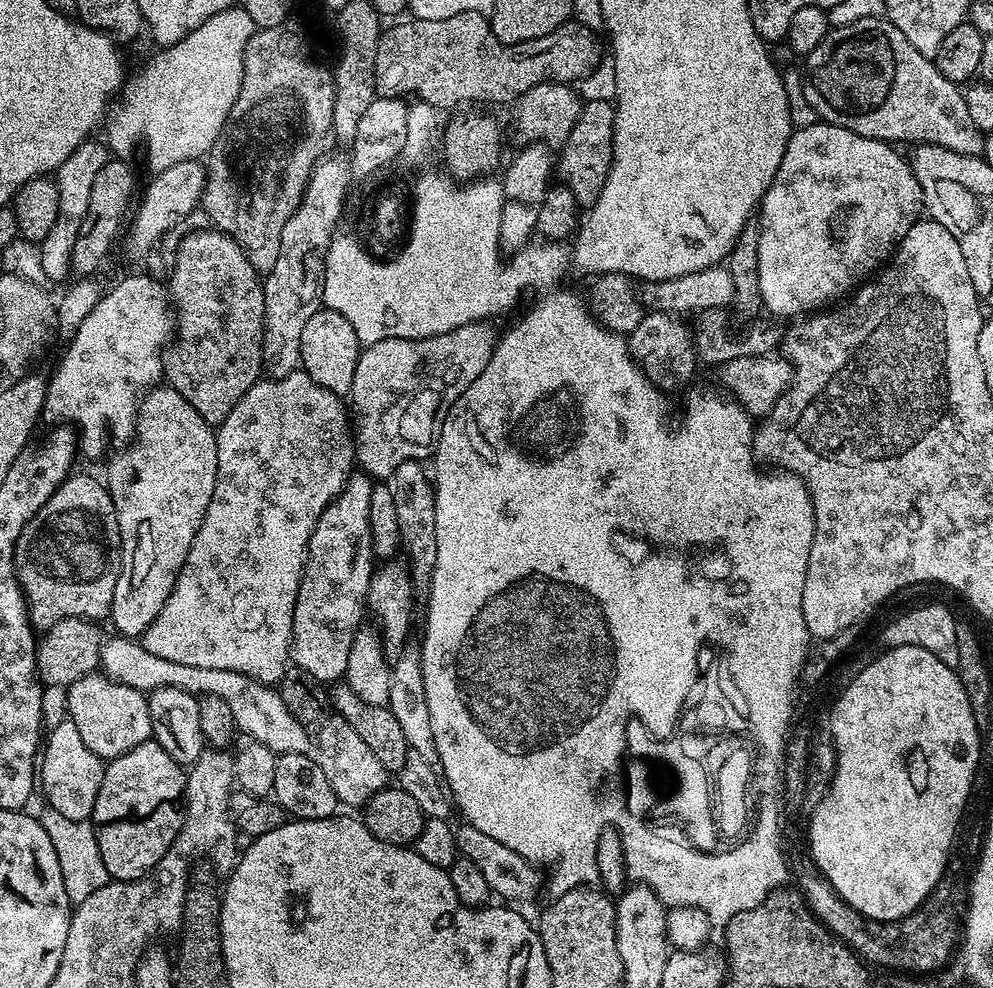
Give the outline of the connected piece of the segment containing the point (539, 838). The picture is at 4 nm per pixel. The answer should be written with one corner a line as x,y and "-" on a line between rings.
556,288
548,292
508,333
501,335
496,341
496,349
492,351
490,362
482,374
458,399
453,402
448,411
448,417
440,431
434,449
436,460
436,476
434,472
434,487
436,489
436,565
432,575
432,587
428,589
428,621
424,624
424,640
420,644
420,665
422,678
426,682
426,702
430,706
430,727
434,730
434,746
438,750
439,771
446,781
447,791
454,801
458,812
464,815
467,823
473,824
478,830
503,846
516,851
524,860
537,866
552,864
552,880
561,884
561,889
592,886
600,876
600,864
596,861
596,851
600,848
600,832
605,831
605,824
600,821
600,808
618,798
620,784
618,783
618,766
622,764
622,748
620,748
620,716
628,716
628,708
636,708
636,746
640,744
640,726
644,726
644,746
662,746
666,742
676,742
698,728
702,722
700,710
704,706
712,706
718,710
740,710
746,712
746,718
762,718
762,720
726,720
726,742
744,746
744,726
772,726
780,737
783,736
784,725
787,723
789,709
789,689
796,669
800,667
800,659
804,650
804,633
800,616
800,587
806,581
806,570
810,562
810,546
814,542
816,523
814,522
814,506
806,486
792,472
783,470
760,470
758,461
752,454
752,437
754,435
754,420
737,400
723,391
712,388
696,388
688,396
684,404
684,425
681,428
668,428
664,421
664,400
661,389
648,379
643,370
636,365
628,349
627,339
621,333
611,332
602,326
592,315
585,297
571,292
568,288

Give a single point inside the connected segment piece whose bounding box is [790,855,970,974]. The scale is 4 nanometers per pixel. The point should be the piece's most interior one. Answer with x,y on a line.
921,943

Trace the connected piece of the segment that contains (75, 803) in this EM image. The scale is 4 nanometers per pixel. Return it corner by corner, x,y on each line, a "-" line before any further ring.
66,719
56,729
49,731
42,755
38,760
38,784
44,787
47,807
66,814
66,818
88,820
94,810
94,800
98,798
98,788
102,786
105,761
94,750
86,747
78,734
78,726

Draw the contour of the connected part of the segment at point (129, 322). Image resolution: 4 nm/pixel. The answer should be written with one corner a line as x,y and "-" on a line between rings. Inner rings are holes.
128,276
125,280
120,280
112,289
105,291
101,295
100,300
90,310
90,314
86,314
82,324
77,330
77,334
73,336
72,340
67,341
64,353
60,356
60,361
56,364
56,369
50,372
48,376
48,393
44,399
45,417
49,416
52,422
63,422
76,429
78,433
78,448
81,453
84,452
90,459
96,460
104,452
104,447
108,444
108,428
112,431
112,436
116,440
124,440
128,442
136,435
136,412
140,408
140,402
144,398
146,392
152,391
161,383
164,376
164,349
168,347
170,341
174,336
174,308
170,303
170,292
167,287
164,288
152,276

